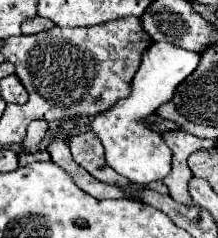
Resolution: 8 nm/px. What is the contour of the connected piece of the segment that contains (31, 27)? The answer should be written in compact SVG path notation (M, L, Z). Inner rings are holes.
M32 17L28 21L24 21L22 25L22 33L24 35L34 35L34 33L40 33L40 31L48 31L52 29L54 23L50 19L42 19L42 17Z

